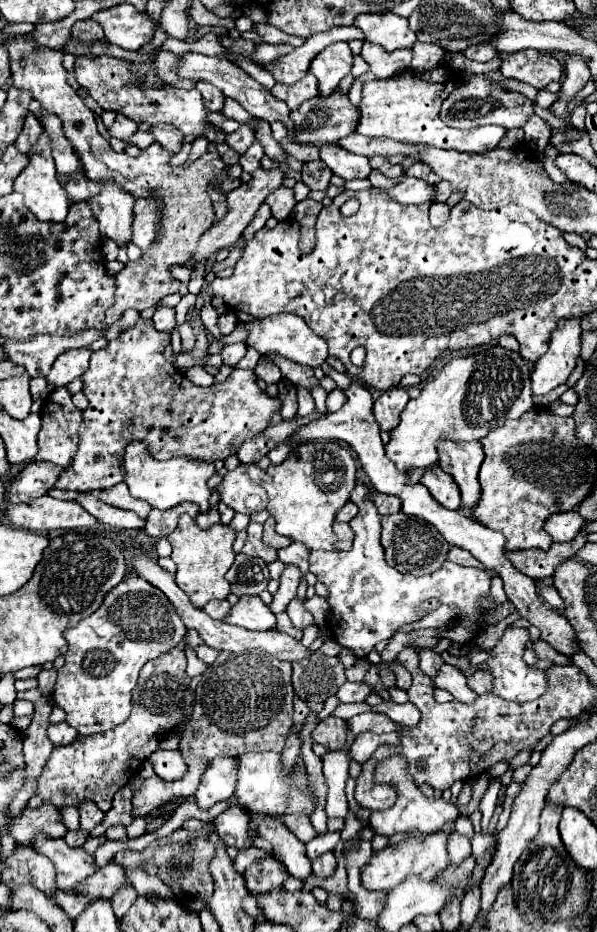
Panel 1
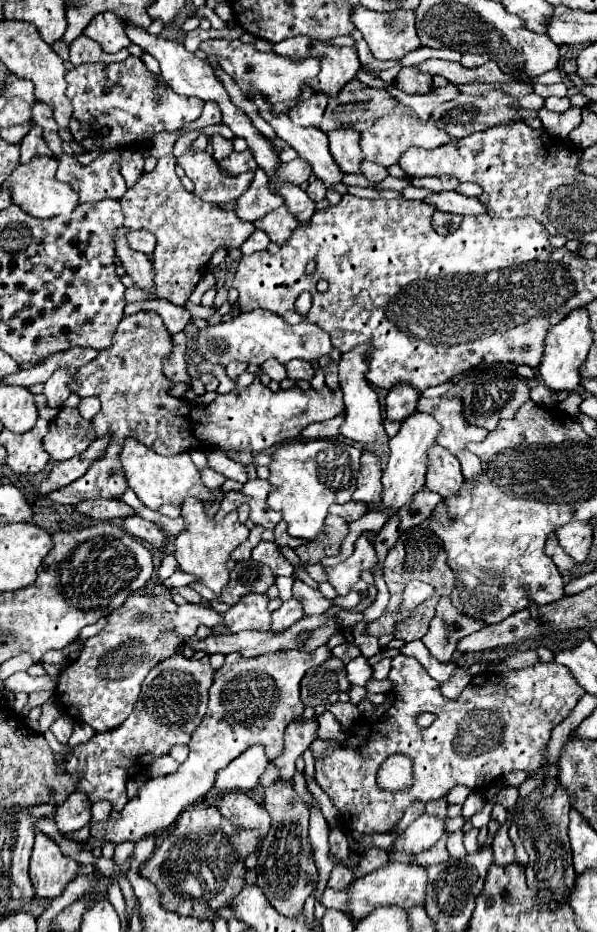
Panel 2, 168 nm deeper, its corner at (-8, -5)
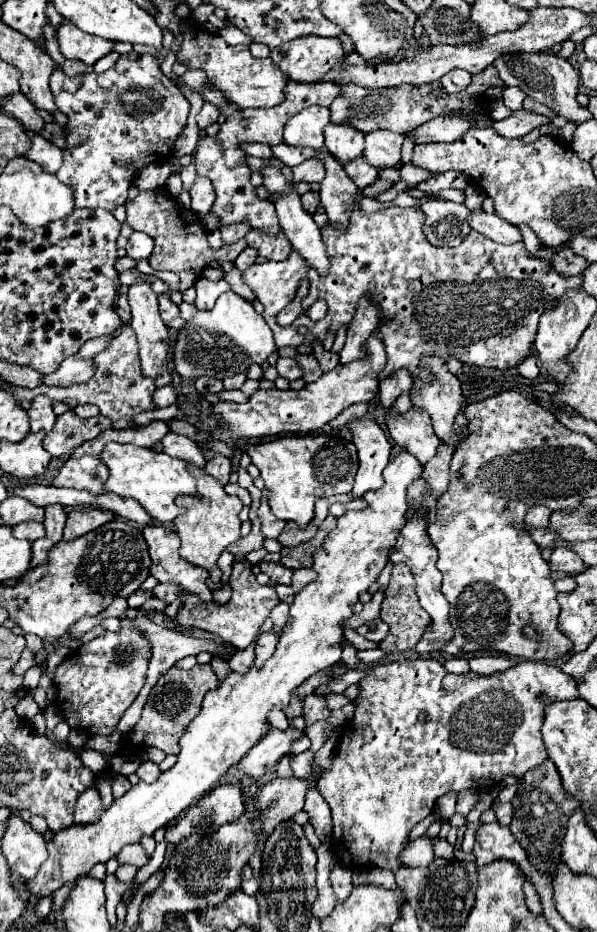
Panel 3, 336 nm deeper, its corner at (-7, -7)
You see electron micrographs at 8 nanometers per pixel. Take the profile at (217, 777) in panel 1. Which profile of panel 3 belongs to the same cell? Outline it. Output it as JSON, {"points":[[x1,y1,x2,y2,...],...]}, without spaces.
{"points":[[289,727,287,731,271,729,249,753,243,763,239,763,239,771,249,779,261,779,263,773,275,765,283,755,291,753,291,743,303,735,301,729]]}

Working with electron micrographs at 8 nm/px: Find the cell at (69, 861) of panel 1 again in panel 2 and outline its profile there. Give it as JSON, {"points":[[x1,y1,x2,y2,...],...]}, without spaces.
{"points":[[38,831,30,857,30,881,36,895,44,899,60,897,62,889,76,877,76,871,78,863,62,855,58,843]]}

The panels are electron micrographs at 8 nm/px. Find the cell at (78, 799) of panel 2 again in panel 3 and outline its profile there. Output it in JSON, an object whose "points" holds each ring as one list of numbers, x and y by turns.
{"points":[[95,787,83,791,83,795,79,795,79,799,75,803,75,823,77,825,95,823,95,819,99,819,101,813,103,813,103,807,101,807,99,791]]}

